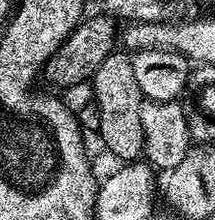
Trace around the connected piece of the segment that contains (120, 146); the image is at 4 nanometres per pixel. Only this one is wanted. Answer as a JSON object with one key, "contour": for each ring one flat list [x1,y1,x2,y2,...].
{"contour":[[113,50,92,75,91,87,94,93,93,102,96,102,101,114,98,137,101,137,105,147,120,159,118,161,125,163,137,160,144,149,141,119,141,105,144,98,138,81,135,80,131,56,123,50]]}

